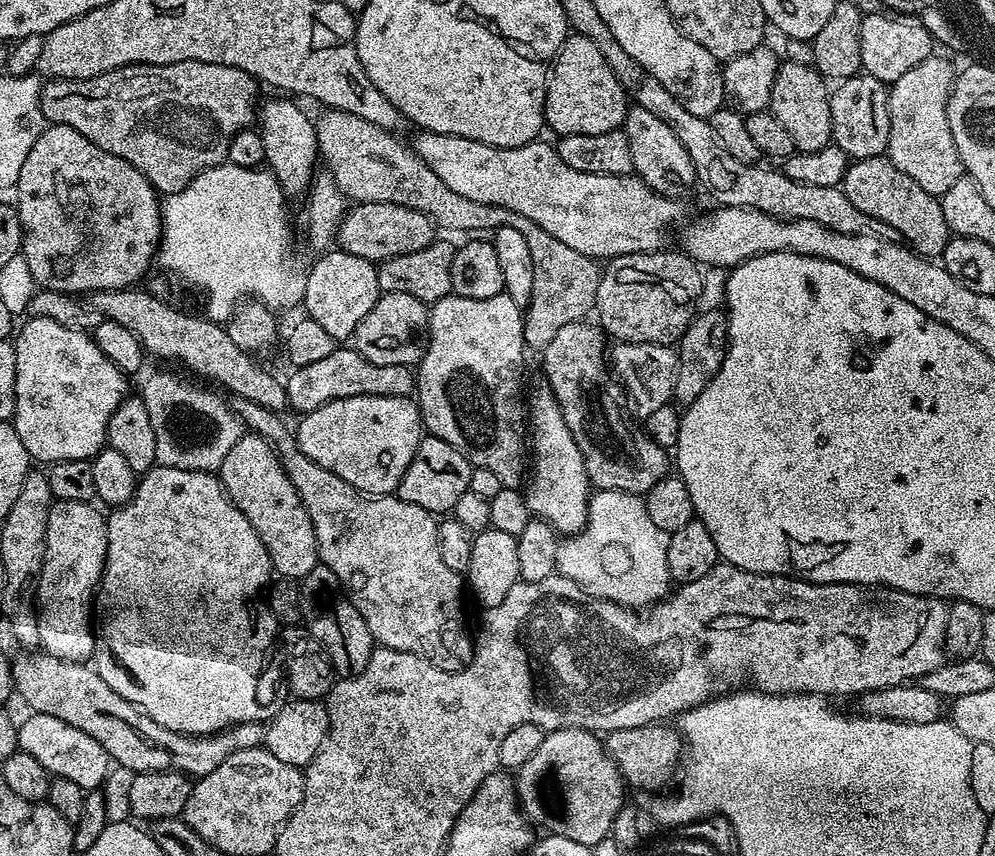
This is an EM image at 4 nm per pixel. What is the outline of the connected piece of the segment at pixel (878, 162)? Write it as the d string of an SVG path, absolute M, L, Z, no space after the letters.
M887 155L871 156L865 160L852 160L844 175L843 190L846 198L862 210L869 220L890 226L897 237L912 251L929 258L943 257L950 239L946 218L942 218L939 199L931 196L914 178L902 174Z

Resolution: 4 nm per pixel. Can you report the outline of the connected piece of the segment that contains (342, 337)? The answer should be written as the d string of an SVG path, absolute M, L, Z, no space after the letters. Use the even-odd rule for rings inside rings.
M328 250L317 256L320 257L304 276L302 308L308 311L305 312L307 319L319 322L330 338L344 342L352 337L358 322L362 322L362 318L374 310L374 302L382 295L380 273L373 261L354 254Z

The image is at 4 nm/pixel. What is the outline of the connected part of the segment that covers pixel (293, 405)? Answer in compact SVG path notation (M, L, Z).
M337 346L330 354L326 354L326 358L319 359L318 362L311 363L310 366L302 366L301 368L292 368L289 371L289 376L284 380L284 389L286 390L286 398L291 411L296 411L296 414L303 414L305 412L313 412L318 410L318 406L326 406L326 402L332 402L338 398L348 398L350 396L412 396L416 391L416 374L409 366L378 366L374 362L370 362L366 358L362 358L362 354L358 354L355 347L352 346Z

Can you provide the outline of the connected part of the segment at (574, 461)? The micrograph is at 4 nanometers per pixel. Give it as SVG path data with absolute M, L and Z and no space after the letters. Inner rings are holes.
M539 382L526 392L526 432L530 437L530 475L526 480L528 511L535 519L545 520L558 534L575 534L588 519L590 485L582 450L562 418L558 400L547 382Z

